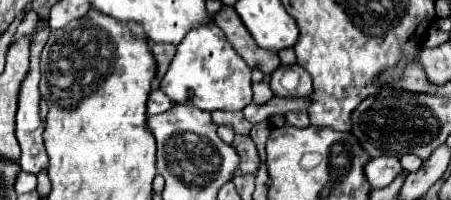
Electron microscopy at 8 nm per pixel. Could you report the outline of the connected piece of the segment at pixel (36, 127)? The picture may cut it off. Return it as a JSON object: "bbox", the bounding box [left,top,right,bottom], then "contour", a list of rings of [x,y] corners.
{"bbox":[17,27,49,175],"contour":[[[41,27],[35,37],[33,37],[33,45],[31,45],[31,71],[27,73],[27,79],[23,81],[23,87],[21,87],[21,95],[19,95],[19,111],[17,111],[17,139],[19,139],[19,145],[21,145],[21,169],[27,171],[27,173],[33,173],[37,175],[39,171],[45,171],[49,167],[49,159],[47,159],[47,153],[45,153],[45,147],[43,147],[43,131],[45,131],[45,125],[39,117],[39,55],[41,55],[41,49],[43,45],[47,43],[47,37],[49,37],[49,27]]]}

